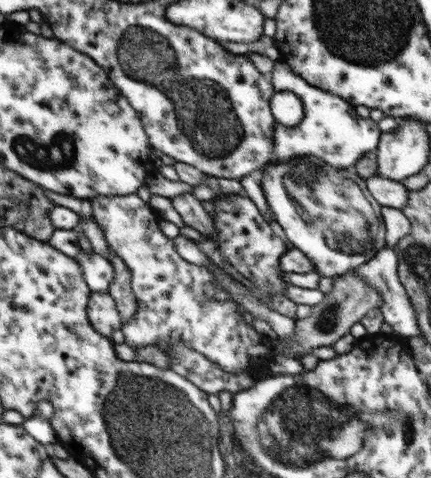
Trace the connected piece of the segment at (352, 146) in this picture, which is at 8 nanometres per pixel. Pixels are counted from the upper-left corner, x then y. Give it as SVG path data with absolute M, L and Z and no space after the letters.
M280 60L276 61L272 71L272 88L275 92L290 91L296 94L304 109L304 117L296 127L284 127L274 124L274 159L270 159L260 173L266 172L266 168L288 162L292 158L302 156L314 156L323 162L328 162L330 167L337 171L356 166L356 162L366 154L375 151L378 147L380 136L383 134L378 124L369 119L364 119L356 114L356 108L344 99L310 86L301 76L298 76L289 64Z

